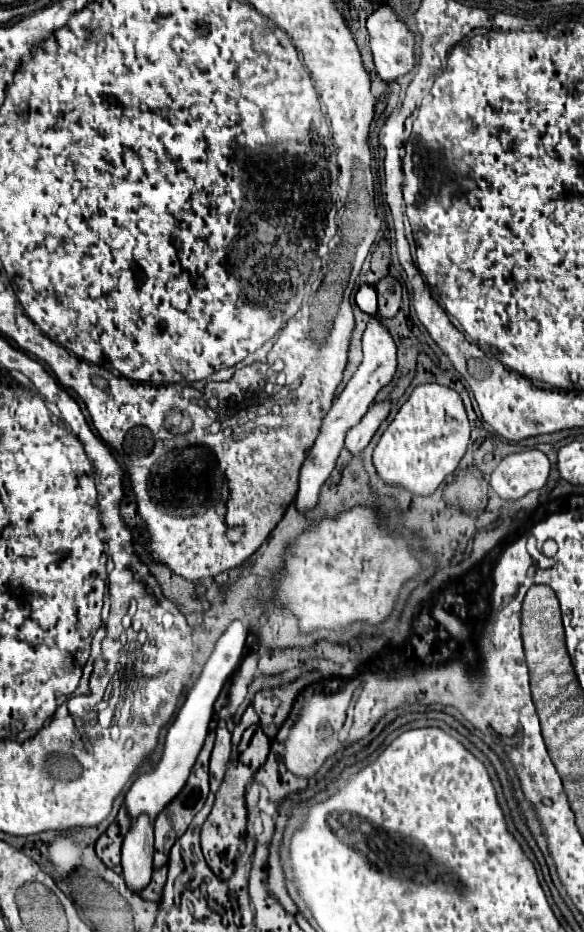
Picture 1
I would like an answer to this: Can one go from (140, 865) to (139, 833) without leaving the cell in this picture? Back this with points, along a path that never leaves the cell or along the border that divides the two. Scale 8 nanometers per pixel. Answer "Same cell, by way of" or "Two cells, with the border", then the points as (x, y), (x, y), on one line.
Same cell, by way of (137, 849)

